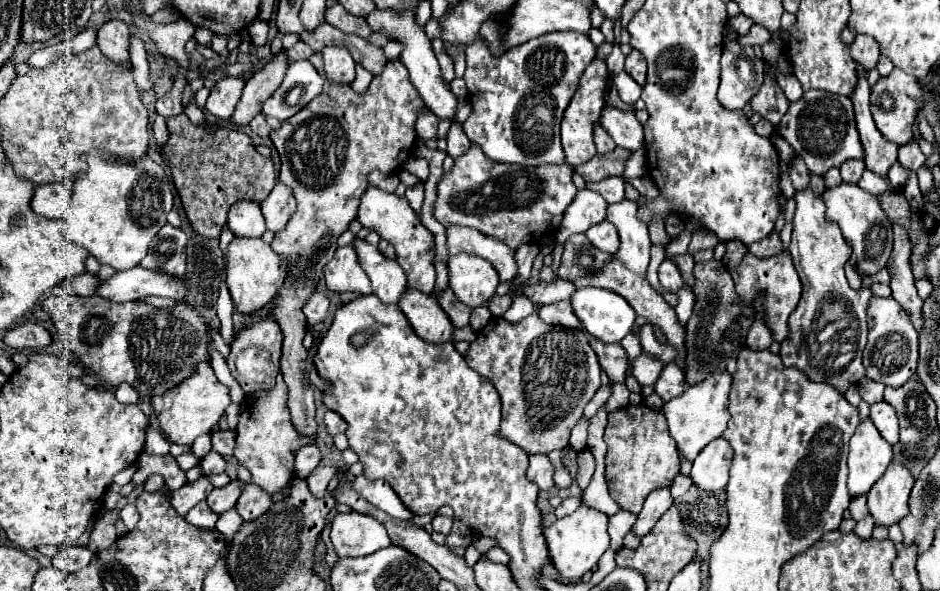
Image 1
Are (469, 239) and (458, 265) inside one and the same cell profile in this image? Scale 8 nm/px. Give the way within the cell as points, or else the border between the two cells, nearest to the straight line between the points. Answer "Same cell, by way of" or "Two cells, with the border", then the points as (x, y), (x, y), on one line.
Two cells, with the border (449, 257), (466, 253), (470, 256), (485, 258), (498, 271), (500, 282)

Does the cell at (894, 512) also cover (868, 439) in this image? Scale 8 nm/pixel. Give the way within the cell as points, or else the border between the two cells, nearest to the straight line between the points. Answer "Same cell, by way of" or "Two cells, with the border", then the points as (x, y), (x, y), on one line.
Two cells, with the border (867, 495), (869, 494), (870, 488), (872, 488), (872, 486), (882, 477), (882, 474), (885, 474), (886, 468), (890, 465), (890, 462), (893, 459)

